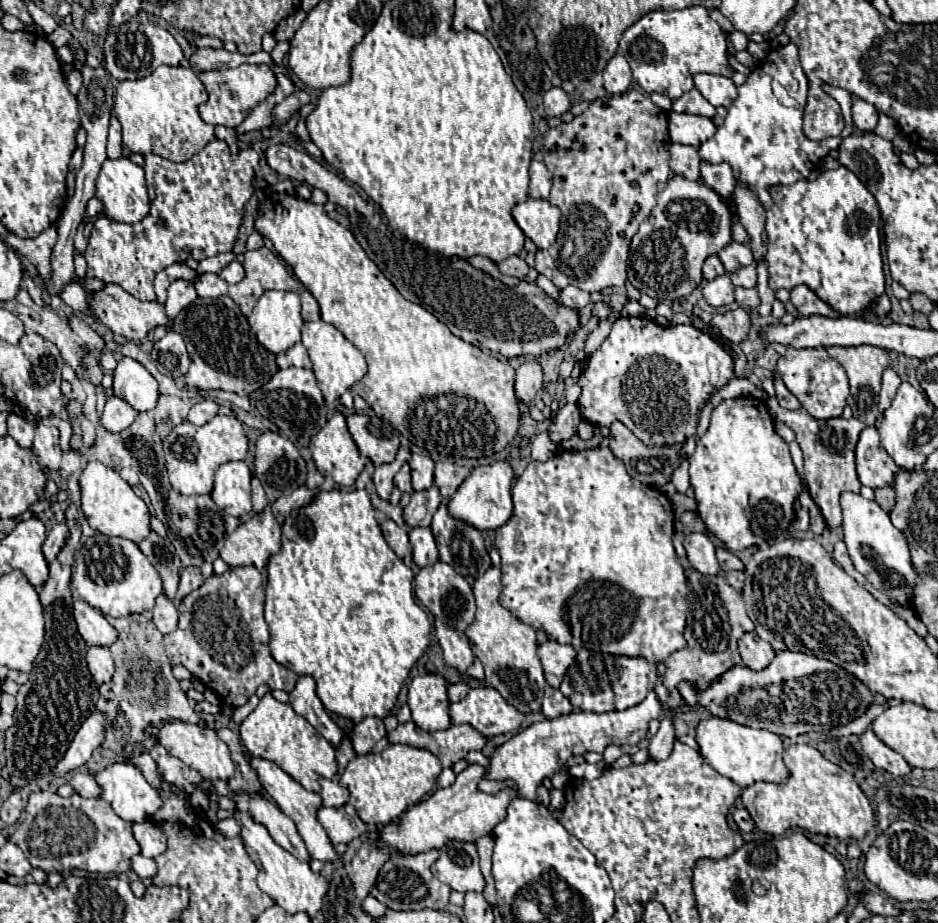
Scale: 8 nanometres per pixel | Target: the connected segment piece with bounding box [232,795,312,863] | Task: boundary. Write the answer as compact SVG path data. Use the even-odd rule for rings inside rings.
M234 795L232 799L240 811L248 811L258 823L262 823L280 847L300 861L308 863L312 859L296 825L272 801L262 795Z

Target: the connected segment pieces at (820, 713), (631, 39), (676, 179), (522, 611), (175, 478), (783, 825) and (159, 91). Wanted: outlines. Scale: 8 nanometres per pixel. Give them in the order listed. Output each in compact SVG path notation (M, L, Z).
M780 651L774 661L762 669L752 671L746 666L734 667L722 673L710 689L694 689L688 681L678 685L682 707L704 707L710 715L730 719L734 723L766 729L782 737L810 733L810 731L830 731L832 727L846 725L874 703L872 691L858 681L852 673L846 673L842 667L806 655L798 651Z
M686 7L682 11L652 11L638 19L632 27L626 29L626 33L620 39L620 53L630 63L630 69L634 73L634 81L646 91L646 93L662 93L670 99L678 99L682 93L694 89L694 73L712 73L722 75L726 69L726 77L732 77L734 69L728 63L728 51L726 51L726 35L722 33L720 25L710 19L706 7Z
M674 175L668 181L668 185L658 193L658 205L652 209L650 217L640 225L638 233L632 239L630 271L628 271L630 283L640 293L646 293L658 301L688 297L702 281L704 259L718 253L724 245L732 241L730 227L732 227L732 209L718 197L718 193L714 193L702 181L688 181L680 175Z
M596 447L588 451L562 451L560 455L548 459L546 463L530 461L522 477L516 479L512 487L512 499L514 499L514 513L508 519L506 525L496 529L496 549L502 559L502 585L504 591L500 595L500 605L510 609L522 623L542 629L546 635L550 635L554 641L572 645L576 651L580 647L586 647L590 651L610 653L610 655L626 655L626 657L642 657L650 663L660 663L674 651L682 649L686 645L686 639L682 637L686 627L686 611L688 611L688 579L684 575L682 565L678 563L678 555L672 545L674 535L674 511L672 503L666 495L660 491L642 485L640 481L632 479L622 461L618 461L608 447Z
M216 415L202 427L196 427L188 421L176 425L164 439L164 453L172 487L178 489L182 495L202 495L212 491L214 471L218 469L218 465L246 459L248 439L242 423L234 415Z
M790 745L784 751L784 763L790 769L790 779L784 785L778 783L754 783L752 787L742 791L742 803L752 815L756 827L770 835L782 835L792 827L806 829L808 833L820 833L836 839L864 839L866 833L874 827L876 815L872 809L872 803L862 793L858 783L854 781L854 775L844 771L842 767L830 763L822 757L822 753L810 745Z
M160 65L150 77L136 81L120 81L114 95L114 113L122 123L122 141L132 153L156 153L170 161L188 161L200 153L206 143L214 141L214 125L200 119L198 107L208 95L190 67Z

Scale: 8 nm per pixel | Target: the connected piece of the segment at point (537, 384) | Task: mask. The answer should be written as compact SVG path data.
M526 361L516 369L514 395L520 403L530 405L542 391L542 367L538 361Z

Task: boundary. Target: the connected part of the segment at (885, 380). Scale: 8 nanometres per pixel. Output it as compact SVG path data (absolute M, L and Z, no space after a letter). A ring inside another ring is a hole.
M886 369L882 373L882 391L880 391L880 403L878 403L880 413L884 413L890 407L900 383L902 381L900 381L900 377L898 377L898 373L894 369Z

